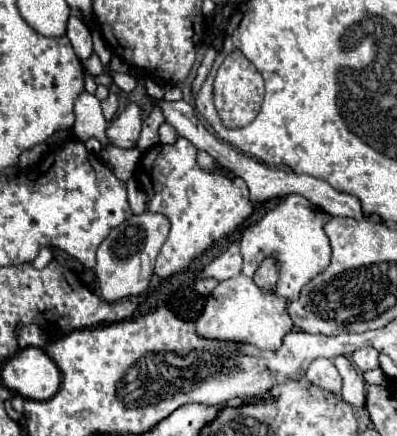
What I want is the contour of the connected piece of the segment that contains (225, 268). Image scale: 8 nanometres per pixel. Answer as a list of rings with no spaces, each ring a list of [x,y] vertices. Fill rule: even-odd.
[[[237,242],[232,243],[221,256],[217,256],[213,262],[209,262],[197,278],[215,278],[215,280],[227,280],[241,272],[241,252]]]

